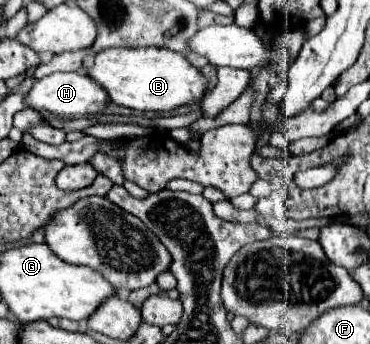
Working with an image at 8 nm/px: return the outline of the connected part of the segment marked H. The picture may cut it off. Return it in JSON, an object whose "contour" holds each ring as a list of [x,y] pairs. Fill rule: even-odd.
{"contour":[[[56,72],[36,80],[32,90],[24,96],[24,104],[32,110],[46,110],[60,118],[80,118],[86,114],[98,114],[108,104],[106,92],[92,80],[80,72]]]}

